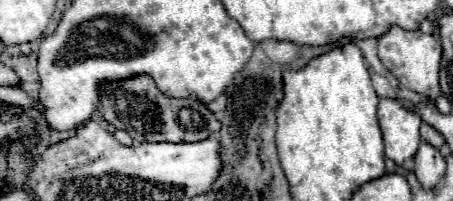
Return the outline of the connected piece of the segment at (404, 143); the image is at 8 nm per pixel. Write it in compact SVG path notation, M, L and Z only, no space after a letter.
M380 99L378 121L384 135L386 157L396 165L404 165L418 149L422 119L394 99Z

